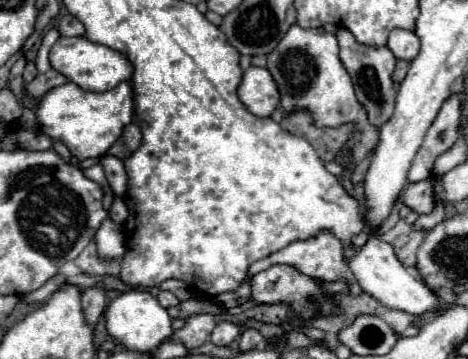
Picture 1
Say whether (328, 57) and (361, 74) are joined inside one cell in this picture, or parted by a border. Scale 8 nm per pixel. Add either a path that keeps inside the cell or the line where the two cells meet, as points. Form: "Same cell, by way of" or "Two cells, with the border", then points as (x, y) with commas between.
Two cells, with the border (335, 33), (339, 43), (340, 61), (350, 74), (354, 93), (362, 104), (364, 111), (366, 111), (367, 122), (379, 130)

